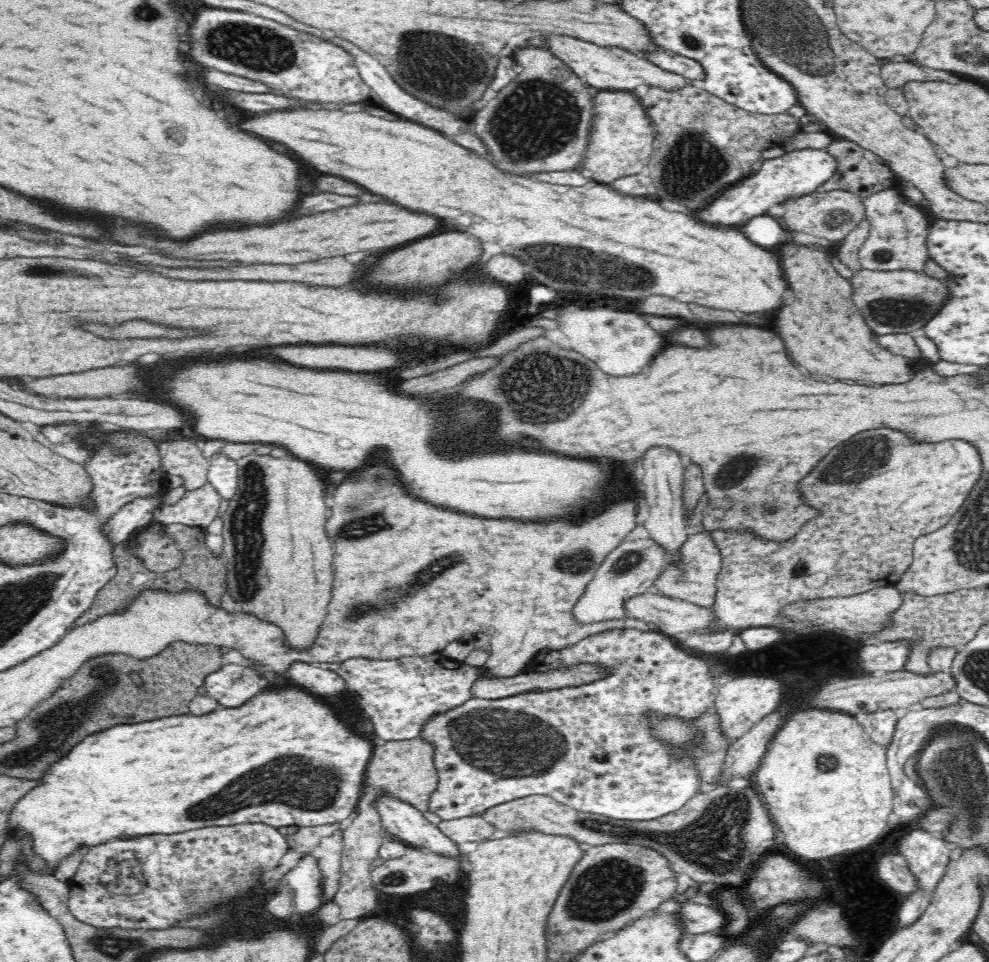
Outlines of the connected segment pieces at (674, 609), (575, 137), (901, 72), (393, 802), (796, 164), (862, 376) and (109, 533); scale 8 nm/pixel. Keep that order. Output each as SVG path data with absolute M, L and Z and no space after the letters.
M642 594L625 603L629 617L655 623L667 636L678 633L716 633L713 607L702 607L678 598Z
M547 37L542 46L531 44L531 39L526 40L525 46L518 46L512 57L518 64L519 74L498 92L498 96L486 102L482 110L474 111L471 121L474 133L484 142L488 154L492 156L492 162L504 172L533 178L534 174L541 172L581 169L582 157L590 142L595 91L584 86L582 79L565 62L552 54Z
M892 60L888 64L881 65L880 77L888 89L903 88L908 82L922 81L946 81L949 83L958 82L966 77L959 77L957 74L946 74L938 70L927 70L924 66L918 66L910 60Z
M384 792L374 800L382 828L408 845L424 847L442 856L462 856L454 841L450 841L430 823L416 807Z
M794 150L782 154L781 157L765 160L759 172L733 184L726 192L722 192L708 208L700 210L700 220L718 226L742 226L750 218L768 215L768 210L781 204L786 198L804 196L817 190L835 172L838 161L824 150Z
M786 244L780 248L780 254L784 258L782 268L794 298L788 306L782 306L780 312L776 312L774 328L786 342L786 350L794 362L814 374L828 374L836 380L904 384L913 379L922 358L896 355L878 344L877 334L866 324L852 300L851 283L848 284L849 280L843 279L826 260L827 251Z
M150 494L134 498L132 502L124 504L108 521L100 524L100 531L108 537L112 548L123 543L134 530L148 525L153 518L153 512L164 504L165 494Z

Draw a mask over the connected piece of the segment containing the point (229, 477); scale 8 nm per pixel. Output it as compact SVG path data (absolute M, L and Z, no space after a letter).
M215 454L208 469L208 481L217 490L217 494L226 500L231 499L238 490L238 465L226 455Z

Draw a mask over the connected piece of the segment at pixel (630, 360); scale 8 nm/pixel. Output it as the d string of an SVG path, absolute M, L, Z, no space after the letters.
M566 308L559 318L561 330L570 340L572 350L596 362L610 376L634 376L654 360L654 354L664 348L664 338L646 324L640 314L616 312L608 308Z

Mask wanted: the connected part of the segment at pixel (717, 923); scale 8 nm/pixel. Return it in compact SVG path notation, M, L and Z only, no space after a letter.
M685 903L681 906L681 916L686 932L694 934L712 933L722 935L728 924L727 914L719 907L698 903Z

